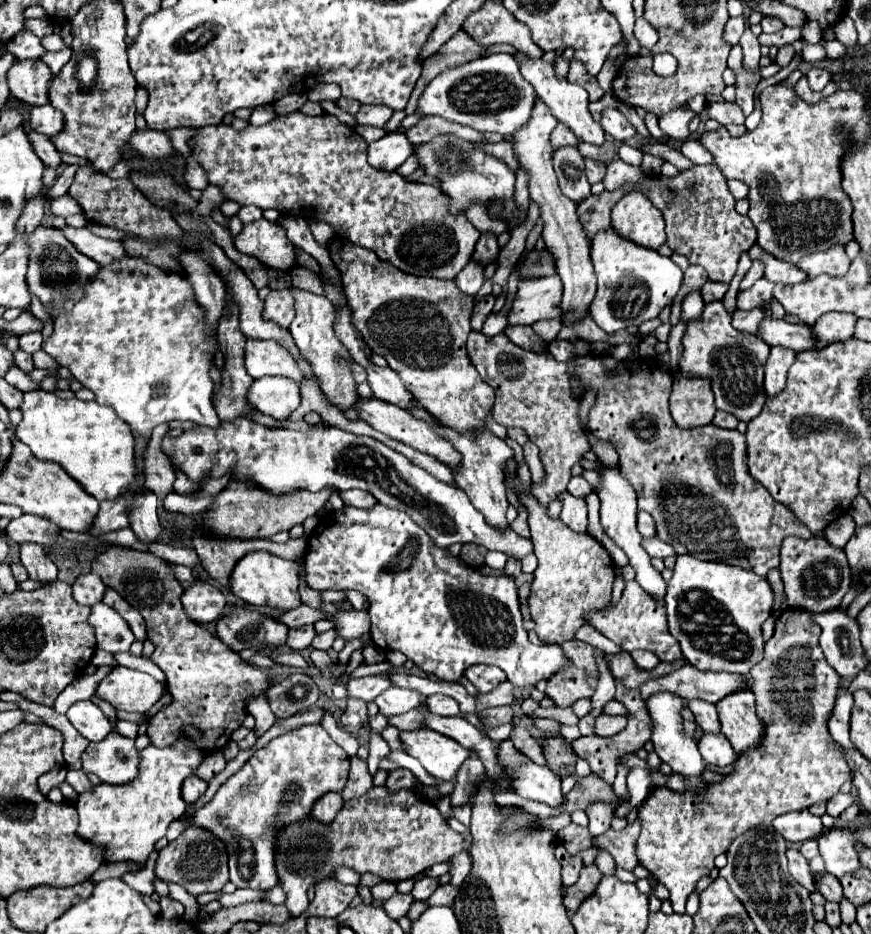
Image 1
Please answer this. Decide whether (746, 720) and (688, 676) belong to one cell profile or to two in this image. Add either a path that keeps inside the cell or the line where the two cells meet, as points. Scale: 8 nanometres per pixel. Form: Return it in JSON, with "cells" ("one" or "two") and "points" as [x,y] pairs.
{"cells":"two","points":[[715,704],[718,704],[720,701],[722,701],[723,698],[728,697],[729,694],[737,693],[739,692],[739,690],[752,689]]}

